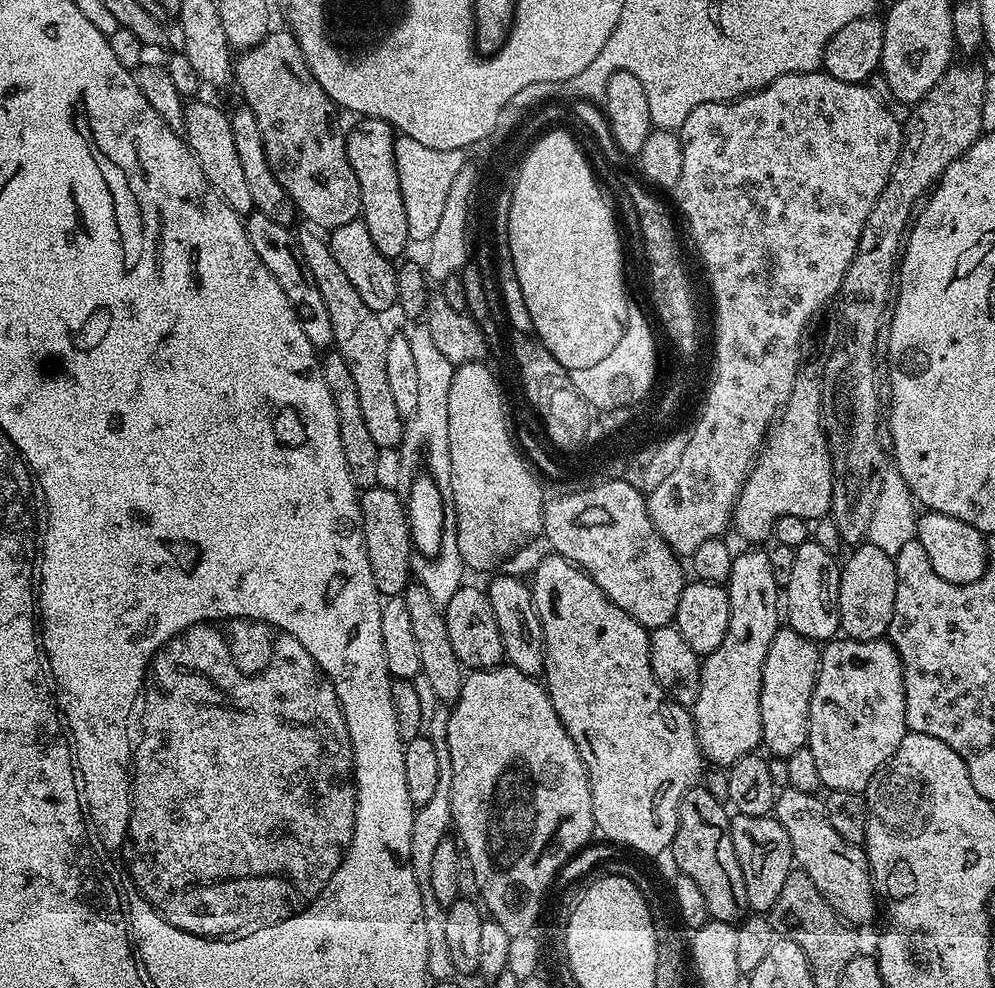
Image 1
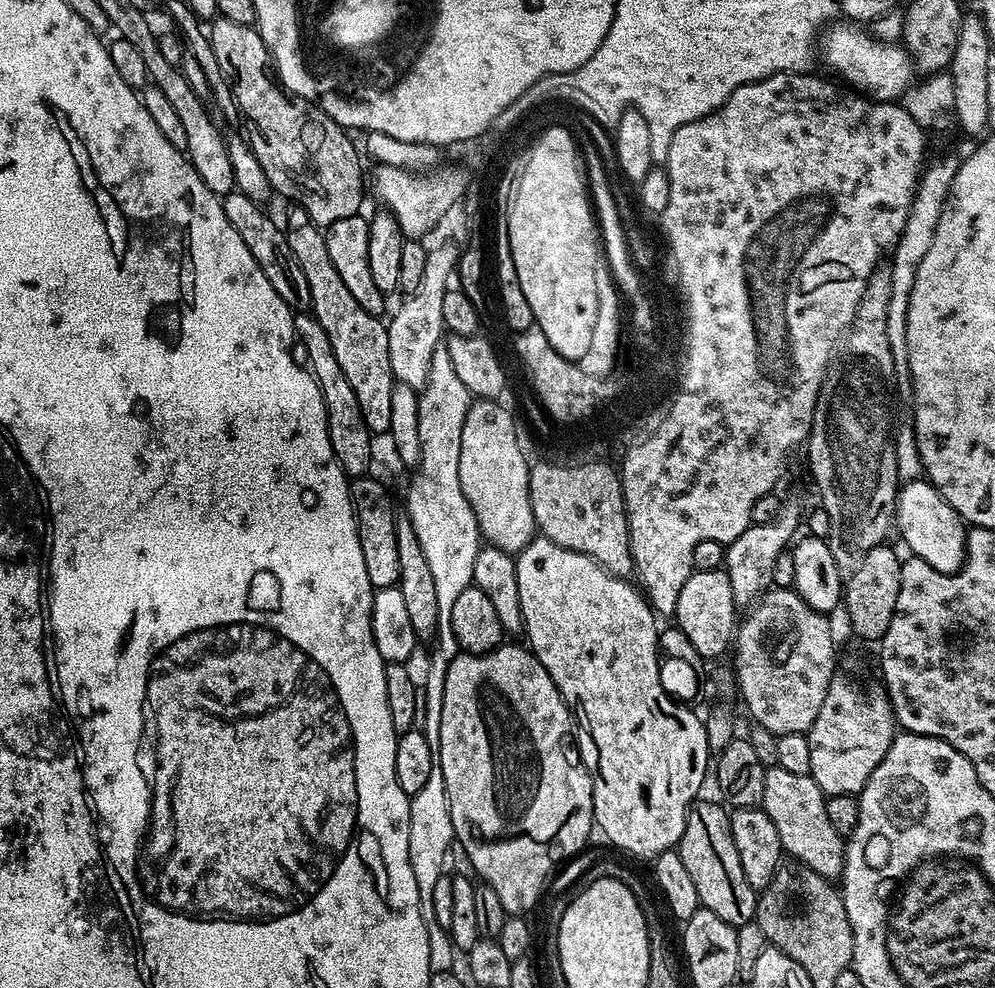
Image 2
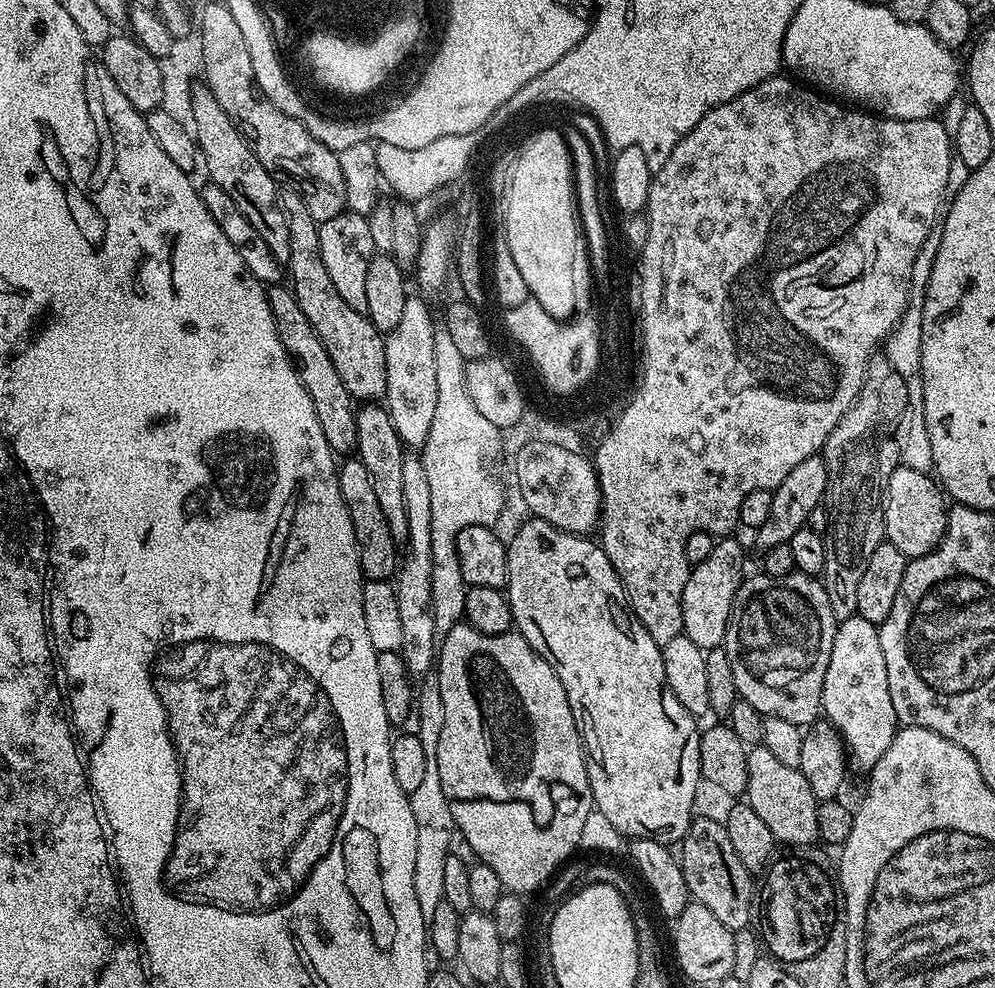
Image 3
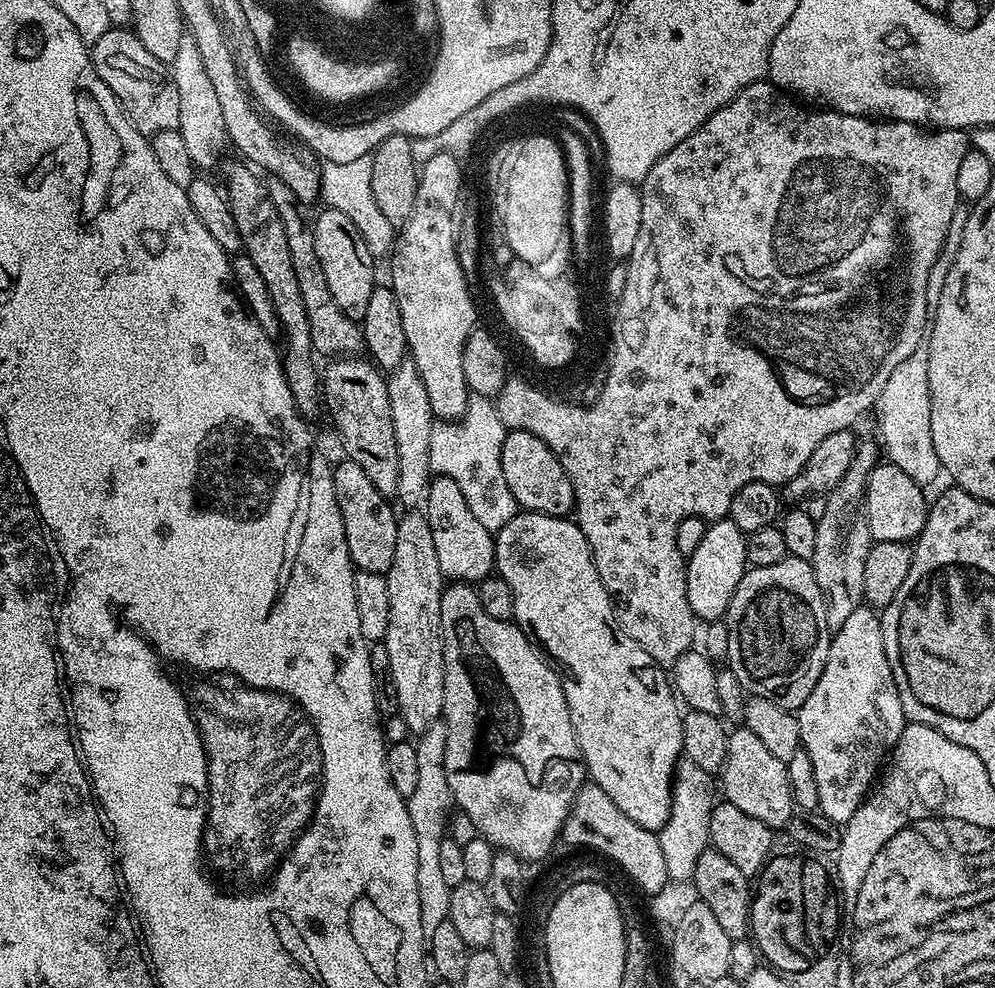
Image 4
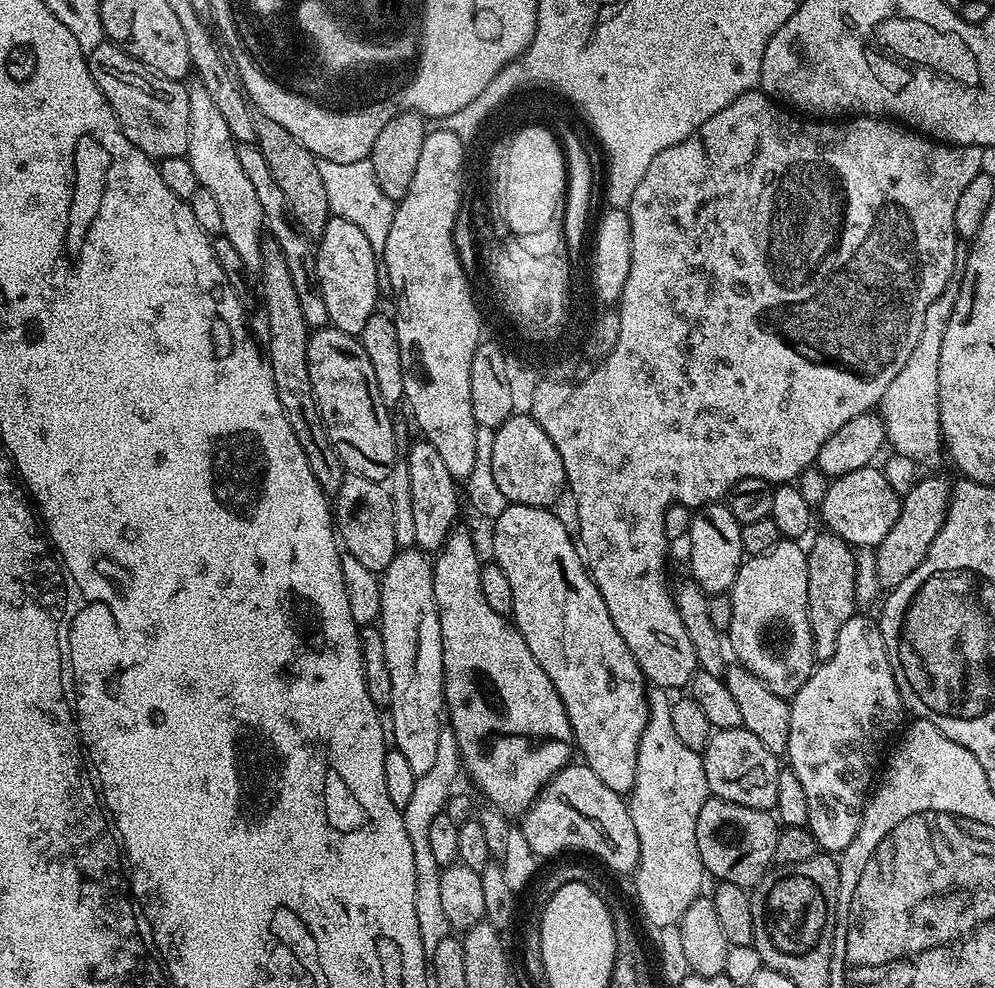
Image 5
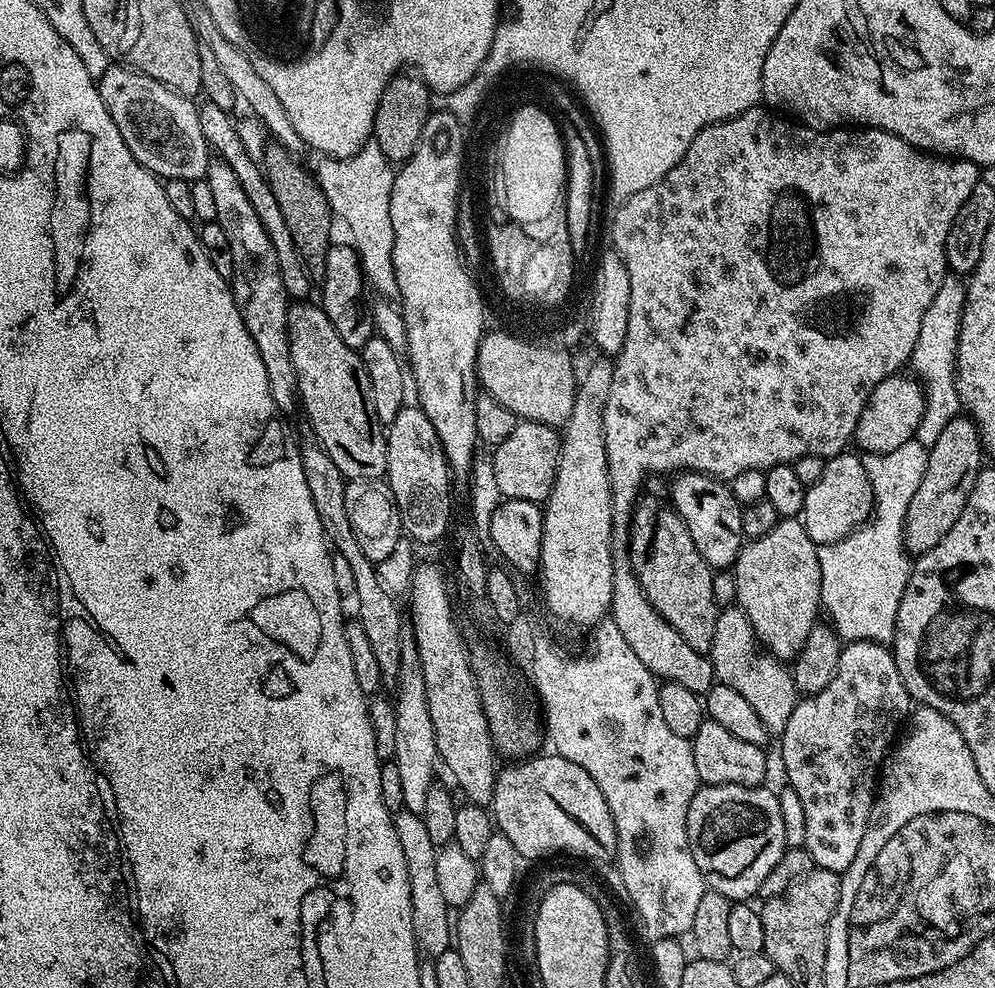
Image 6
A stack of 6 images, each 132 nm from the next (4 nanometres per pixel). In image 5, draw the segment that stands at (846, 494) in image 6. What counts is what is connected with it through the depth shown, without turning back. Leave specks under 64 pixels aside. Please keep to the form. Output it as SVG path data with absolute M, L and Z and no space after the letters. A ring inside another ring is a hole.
M869 466L850 470L850 474L835 477L826 490L826 498L822 498L818 516L824 519L829 533L843 537L848 544L860 550L875 550L890 534L890 526L898 522L901 493L890 486L886 474L879 467Z

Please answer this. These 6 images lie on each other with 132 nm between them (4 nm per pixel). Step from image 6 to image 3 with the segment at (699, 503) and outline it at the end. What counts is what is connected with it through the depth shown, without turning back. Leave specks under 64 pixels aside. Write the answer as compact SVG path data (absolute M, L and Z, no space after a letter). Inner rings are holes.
M736 538L716 540L714 550L710 550L710 558L706 558L706 562L695 564L688 573L686 590L682 590L683 635L688 636L690 642L694 642L694 646L705 650L723 645L734 598L746 576L744 548L738 541L732 539Z

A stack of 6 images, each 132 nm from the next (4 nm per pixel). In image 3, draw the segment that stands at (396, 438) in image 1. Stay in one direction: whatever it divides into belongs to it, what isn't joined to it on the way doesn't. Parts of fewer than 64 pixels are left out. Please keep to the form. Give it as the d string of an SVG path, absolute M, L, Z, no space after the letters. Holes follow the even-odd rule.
M284 190L280 192L280 207L288 217L290 230L290 258L286 265L286 276L292 279L290 287L298 298L298 306L302 306L302 314L310 318L310 326L314 326L316 336L322 346L326 346L326 354L330 354L330 362L334 362L334 370L338 370L353 401L383 401L386 394L384 336L369 322L365 313L346 306L338 290L334 290L334 282L322 263L318 222L310 210L306 210L306 202L302 202L297 192Z

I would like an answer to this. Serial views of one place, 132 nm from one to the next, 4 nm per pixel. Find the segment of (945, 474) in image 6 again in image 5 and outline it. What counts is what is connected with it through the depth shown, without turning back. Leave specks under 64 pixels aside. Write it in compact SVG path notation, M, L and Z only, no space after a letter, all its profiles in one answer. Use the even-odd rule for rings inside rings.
M928 474L925 480L924 477L917 479L912 488L903 493L898 522L890 526L890 534L886 534L886 538L882 538L882 542L874 550L881 589L891 590L906 582L906 578L910 578L910 574L914 574L914 570L922 566L934 538L938 538L938 530L942 530L942 522L946 518L952 497L953 481L936 475L940 474Z

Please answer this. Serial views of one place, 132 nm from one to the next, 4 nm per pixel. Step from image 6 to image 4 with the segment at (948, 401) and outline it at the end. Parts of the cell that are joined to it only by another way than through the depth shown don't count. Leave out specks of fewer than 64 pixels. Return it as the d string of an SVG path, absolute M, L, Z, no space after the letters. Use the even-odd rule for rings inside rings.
M919 353L910 354L906 362L894 366L894 374L886 378L886 386L874 405L874 417L880 423L879 443L887 463L898 466L902 474L914 478L921 486L929 486L942 476L938 454L934 450L934 434L930 434L930 370Z

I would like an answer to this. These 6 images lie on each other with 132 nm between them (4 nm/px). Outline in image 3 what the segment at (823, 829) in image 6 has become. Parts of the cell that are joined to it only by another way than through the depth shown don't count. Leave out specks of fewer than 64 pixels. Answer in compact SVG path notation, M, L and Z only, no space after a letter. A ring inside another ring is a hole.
M858 615L837 623L834 650L830 650L830 666L826 666L820 706L827 723L840 733L847 763L851 767L853 764L863 774L871 773L898 731L894 702L890 702L890 682L886 682L886 658L882 658L877 625Z

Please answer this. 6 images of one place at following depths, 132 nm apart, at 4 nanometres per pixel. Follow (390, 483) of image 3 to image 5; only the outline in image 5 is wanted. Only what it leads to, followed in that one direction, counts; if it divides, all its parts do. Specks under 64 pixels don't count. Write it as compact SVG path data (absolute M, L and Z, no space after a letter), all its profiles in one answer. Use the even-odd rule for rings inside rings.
M331 326L315 329L308 338L308 365L310 382L314 386L314 398L318 402L326 434L338 458L344 463L345 469L354 474L362 474L362 478L387 481L398 462L396 432L392 429L392 416L388 413L391 412L389 405L384 404L382 394L378 394L374 366L370 366L370 358L366 358L366 350L360 345L359 339Z

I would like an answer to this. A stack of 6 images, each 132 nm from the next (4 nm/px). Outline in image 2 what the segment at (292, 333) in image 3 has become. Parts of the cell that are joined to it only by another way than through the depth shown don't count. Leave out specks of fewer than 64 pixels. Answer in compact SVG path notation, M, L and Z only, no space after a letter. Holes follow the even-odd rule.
M311 314L297 315L295 321L296 340L304 343L304 352L308 355L307 363L310 365L311 374L322 390L330 446L334 450L336 461L342 466L345 476L349 478L363 476L371 469L368 467L372 464L374 433L366 426L366 418L362 418L362 410L358 407L358 397L354 395L354 389L350 387L346 374L342 374L342 366L338 366L338 358L334 358L334 346L330 346L330 338L326 330L322 330L316 317Z

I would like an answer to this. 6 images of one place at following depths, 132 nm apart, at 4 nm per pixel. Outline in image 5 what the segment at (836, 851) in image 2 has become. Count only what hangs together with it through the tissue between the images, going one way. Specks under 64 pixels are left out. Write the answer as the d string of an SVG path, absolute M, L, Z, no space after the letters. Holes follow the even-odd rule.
M718 728L712 733L702 753L708 791L715 799L738 802L738 806L750 806L765 810L775 809L778 802L778 774L782 764L750 730Z

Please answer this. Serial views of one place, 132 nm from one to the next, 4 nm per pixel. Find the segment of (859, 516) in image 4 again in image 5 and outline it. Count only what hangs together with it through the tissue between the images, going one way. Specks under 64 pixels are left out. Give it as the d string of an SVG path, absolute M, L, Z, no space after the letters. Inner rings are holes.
M823 534L813 542L808 553L808 617L810 634L814 638L814 654L817 661L828 660L838 650L838 633L842 626L858 612L856 599L856 558L853 545L835 534Z

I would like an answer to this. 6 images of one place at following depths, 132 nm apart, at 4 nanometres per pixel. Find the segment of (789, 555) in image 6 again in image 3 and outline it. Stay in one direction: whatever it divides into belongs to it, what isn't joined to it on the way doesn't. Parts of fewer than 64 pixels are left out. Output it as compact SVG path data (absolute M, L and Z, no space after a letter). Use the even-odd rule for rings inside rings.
M794 570L789 576L783 576L782 578L770 578L763 574L751 576L749 575L741 583L738 594L734 598L730 622L728 623L728 629L724 635L722 645L729 656L731 669L734 672L734 685L737 687L738 697L741 700L750 702L750 706L754 706L754 710L758 710L760 715L765 718L773 716L774 718L782 718L785 722L794 722L801 726L811 726L817 723L818 717L822 712L820 706L822 686L826 682L826 666L830 666L830 650L834 650L834 638L836 637L836 625L838 621L834 610L830 610L830 598L826 598L824 585L816 576L808 576L799 570Z

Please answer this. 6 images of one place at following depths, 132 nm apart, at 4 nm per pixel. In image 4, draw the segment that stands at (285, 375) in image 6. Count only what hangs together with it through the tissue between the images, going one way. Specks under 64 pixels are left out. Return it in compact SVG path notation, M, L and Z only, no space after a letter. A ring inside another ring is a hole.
M187 30L178 41L178 50L174 53L170 71L174 78L174 86L178 89L180 133L197 169L208 170L204 168L214 167L220 160L220 151L229 147L226 121L222 119L222 105L219 104L218 94L206 75L198 45L194 42L194 34Z

